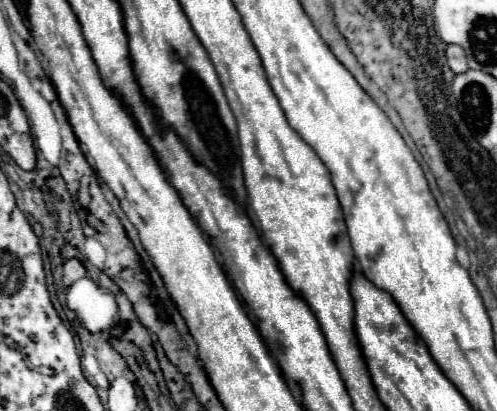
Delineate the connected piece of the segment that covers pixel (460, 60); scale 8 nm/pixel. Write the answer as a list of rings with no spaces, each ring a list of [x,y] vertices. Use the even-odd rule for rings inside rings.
[[[450,44],[450,46],[446,48],[446,58],[448,58],[448,66],[452,68],[454,74],[460,74],[460,72],[466,72],[466,70],[468,70],[466,52],[464,52],[460,46]]]

